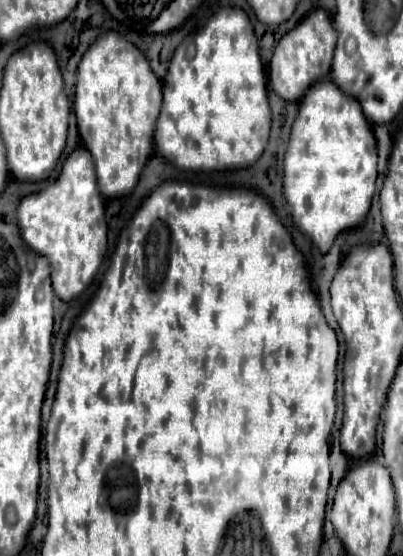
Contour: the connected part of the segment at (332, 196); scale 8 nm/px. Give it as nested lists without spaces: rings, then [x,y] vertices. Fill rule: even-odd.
[[[315,83],[311,91],[299,101],[299,115],[291,127],[289,147],[283,163],[283,195],[291,207],[295,225],[311,237],[311,243],[325,255],[335,243],[337,235],[347,229],[357,229],[365,223],[377,181],[377,141],[373,127],[363,119],[359,103],[347,99],[333,83]]]

